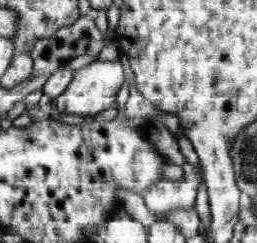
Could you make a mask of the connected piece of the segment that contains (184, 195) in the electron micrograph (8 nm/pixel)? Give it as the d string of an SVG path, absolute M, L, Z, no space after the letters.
M184 164L182 168L186 174L180 182L160 180L144 194L148 208L156 218L166 218L166 214L172 210L196 208L196 194L200 178L204 178L204 166L200 164L200 168L194 168L192 164Z

